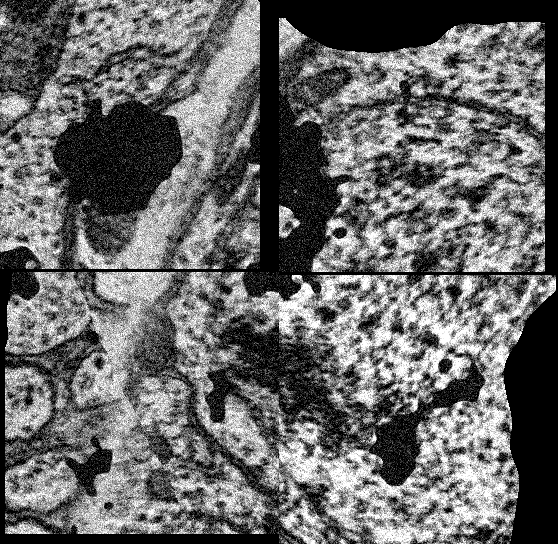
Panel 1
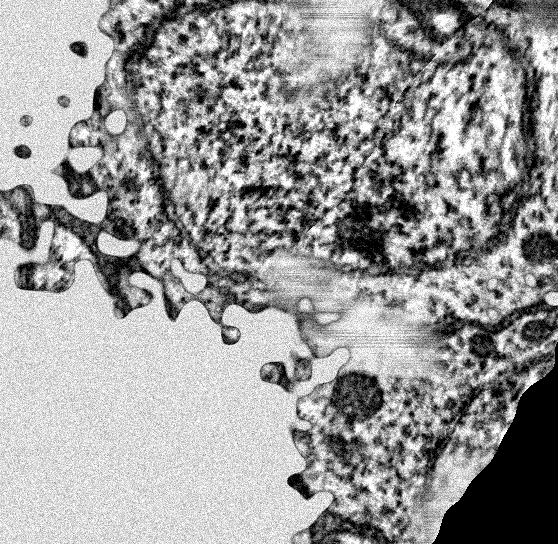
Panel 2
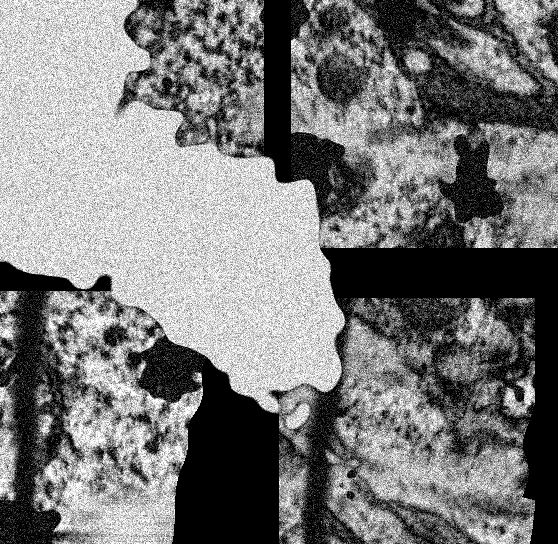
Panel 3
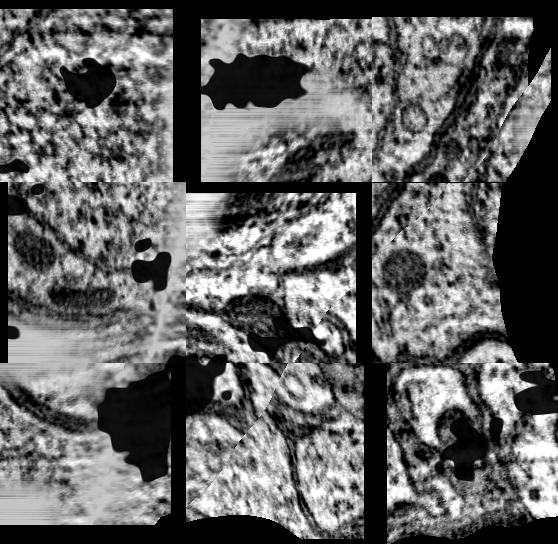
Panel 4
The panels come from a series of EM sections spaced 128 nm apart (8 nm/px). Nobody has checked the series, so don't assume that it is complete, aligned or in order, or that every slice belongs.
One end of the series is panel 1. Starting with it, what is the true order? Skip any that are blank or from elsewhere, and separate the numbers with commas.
1, 4, 2, 3

